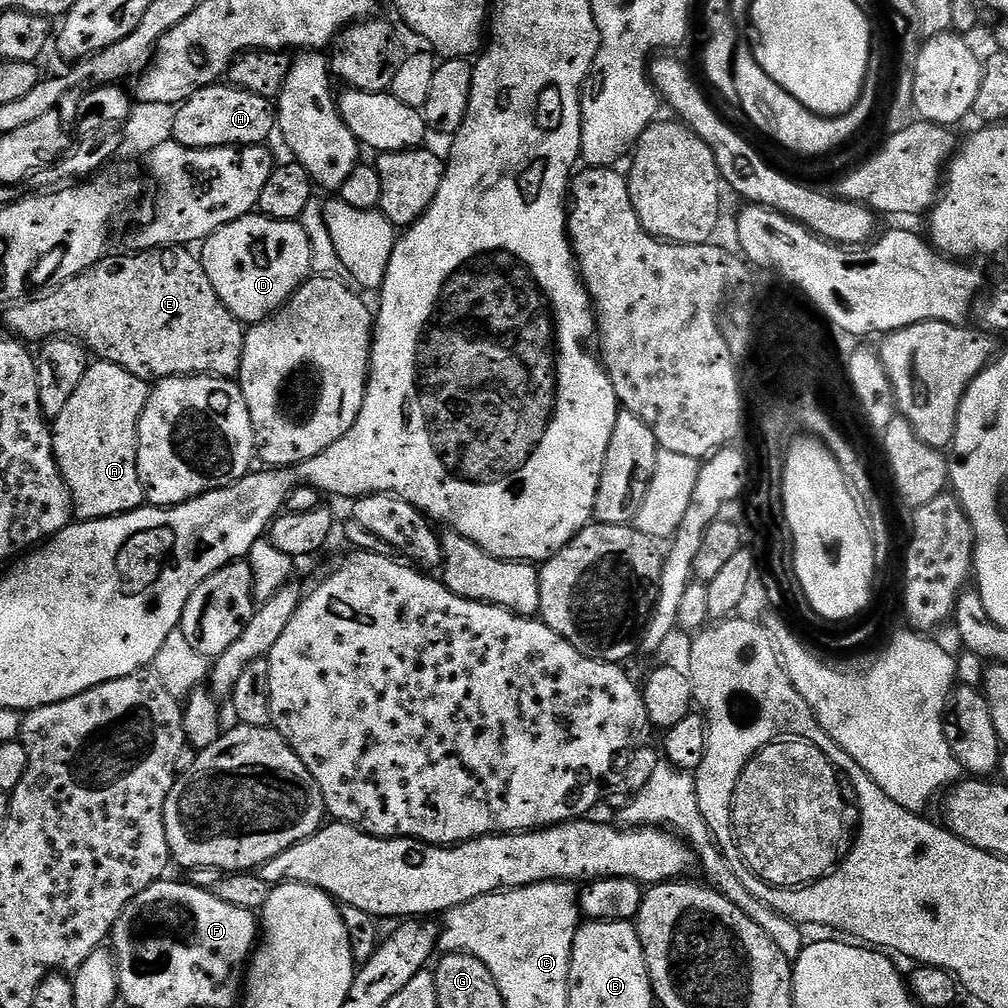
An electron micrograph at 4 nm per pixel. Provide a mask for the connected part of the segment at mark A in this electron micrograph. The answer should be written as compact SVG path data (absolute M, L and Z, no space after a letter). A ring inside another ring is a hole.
M105 360L89 363L78 390L51 425L54 458L80 520L121 516L145 503L138 478L138 426L150 384Z

